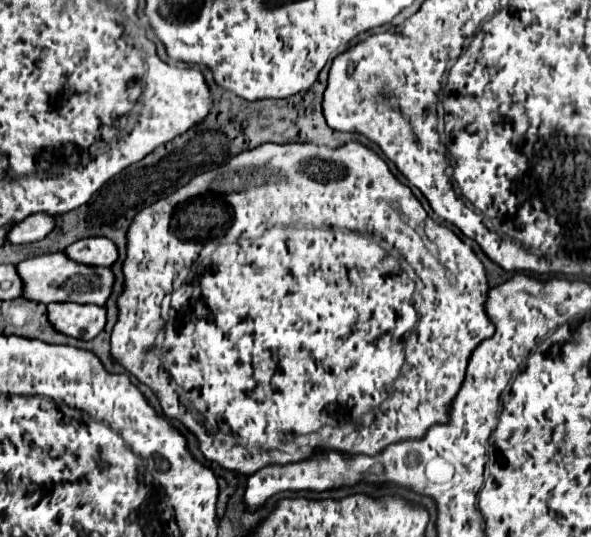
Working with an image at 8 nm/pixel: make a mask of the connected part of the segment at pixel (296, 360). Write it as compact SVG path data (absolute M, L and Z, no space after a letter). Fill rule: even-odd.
M350 140L350 142L346 142L346 144L342 144L342 146L336 146L336 148L330 148L330 146L314 146L312 142L290 142L290 144L272 144L272 142L268 142L268 144L260 144L260 146L256 146L254 150L246 150L246 152L242 152L242 154L238 154L238 156L234 156L230 162L226 162L224 166L218 166L218 168L214 168L214 170L208 170L208 172L202 172L202 174L198 174L198 176L194 176L188 184L184 184L182 188L178 188L176 192L172 192L170 196L166 196L166 198L162 198L162 200L158 200L158 202L154 202L154 204L150 204L150 206L146 206L146 208L142 208L136 216L134 216L134 220L130 222L130 226L128 226L128 232L126 232L126 240L128 240L128 246L126 246L126 260L124 260L124 264L122 264L122 272L124 272L124 290L122 290L122 294L118 296L118 300L116 300L116 306L118 306L118 322L116 322L116 326L114 326L114 330L112 330L112 338L110 338L110 354L112 354L112 358L114 358L114 362L116 364L120 364L120 366L124 366L130 374L134 374L142 384L146 384L154 394L156 394L156 398L158 398L158 402L160 402L160 406L162 406L162 410L164 410L164 414L168 416L168 418L174 418L174 420L180 420L196 438L198 438L198 444L200 444L200 452L202 452L202 456L206 458L206 460L210 460L210 462L218 462L222 468L226 468L226 470L232 470L232 472L238 472L238 474L242 474L242 476L250 476L250 474L254 474L256 470L260 470L260 468L264 468L264 466L270 466L270 464L288 464L288 462L302 462L302 460L308 460L308 458L312 458L316 452L342 452L342 454L366 454L366 456L376 456L376 454L380 454L386 446L390 446L390 444L394 444L394 442L402 442L402 440L420 440L420 438L424 438L424 434L434 426L434 424L448 424L450 422L450 408L452 408L452 400L456 398L456 394L458 394L458 390L460 390L460 386L462 386L462 382L464 382L464 374L466 374L466 366L468 366L468 360L470 360L470 356L472 356L472 352L476 350L476 346L482 342L482 340L486 340L486 338L490 338L492 334L494 334L494 324L490 322L490 318L488 318L488 314L486 314L486 310L484 310L484 304L486 304L486 300L488 300L488 290L490 290L490 286L488 286L488 280L486 280L486 272L484 272L484 264L478 260L478 256L472 252L472 248L470 246L466 246L448 226L442 226L442 224L438 224L438 222L434 222L430 216L428 216L428 212L422 208L422 204L416 200L416 196L412 194L412 190L408 188L408 186L404 186L392 172L390 172L390 168L388 168L388 164L372 150L372 148L368 148L368 146L364 146L364 144L360 144L360 142L356 142L356 140ZM232 218L280 218L280 222L290 222L290 224L278 224L278 222L248 222L248 228L238 228L238 222L230 228L230 220ZM204 248L210 248L210 254L204 254L204 270L200 270L200 264L198 264L198 272L196 272L196 276L194 276L194 282L192 284L198 284L198 290L190 290L190 288L186 288L186 286L180 286L178 290L174 290L172 288L172 282L174 282L174 276L178 276L178 272L184 268L184 266L190 266L192 262L194 262L194 258L198 256L198 252L202 252ZM402 260L406 260L406 262L410 262L412 266L414 266L414 270L416 270L416 274L420 276L420 280L424 282L424 290L422 290L422 304L420 304L420 308L418 308L418 312L416 312L416 308L414 308L414 290L416 290L416 284L414 284L414 280L410 280L410 276L408 276L408 272L402 268ZM166 292L170 292L172 294L172 300L170 300L170 310L168 310L168 318L166 318L166 322L164 322L164 342L160 344L160 358L158 358L158 354L154 352L154 346L156 346L156 338L158 338L158 332L160 332L160 302L162 302L162 298L164 298L164 294ZM416 322L418 322L418 332L416 332L416 336L414 338L410 338L410 334L414 332L414 328L416 328ZM410 338L410 346L414 346L414 348L408 348L408 354L404 354L404 348L406 348L406 340ZM404 358L406 358L406 362L408 362L408 366L410 366L410 370L406 372L406 376L402 376L400 380L398 380L398 376L400 376L400 372L402 372L402 364L404 364ZM170 380L174 382L174 384L178 384L184 392L182 392L182 398L184 400L188 400L190 402L190 414L194 414L194 418L198 420L194 420L194 418L188 418L188 412L186 412L186 408L178 402L178 396L176 396L176 392L172 390L172 386L170 386ZM398 380L398 386L394 386L394 394L390 394L390 398L387 398L387 390L386 387L390 384L394 384ZM374 409L374 414L370 414L370 418L362 418L365 414L369 413ZM348 416L354 416L354 420L358 420L358 418L362 418L362 426L352 426L352 428L326 428L326 430L320 430L322 426L338 426L342 420L346 420ZM296 434L306 434L306 438L294 438L294 442L286 442L286 446L282 446L282 450L276 450L276 446L278 446L278 442L280 440L288 440L288 438L292 438L292 436L296 436ZM234 438L244 438L246 442L256 442L260 448L264 448L264 450L274 450L274 454L266 454L264 450L260 450L260 452L252 452L252 450L232 450L232 444L228 444L228 442L224 442L224 440L232 440L234 442Z

